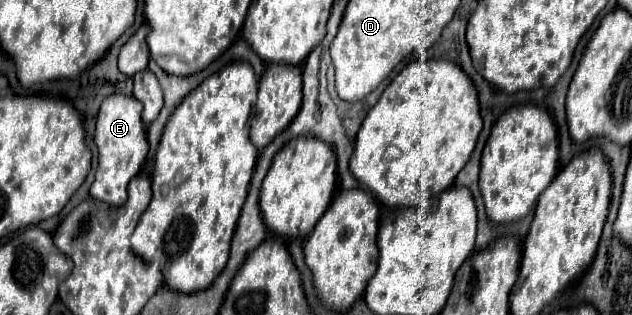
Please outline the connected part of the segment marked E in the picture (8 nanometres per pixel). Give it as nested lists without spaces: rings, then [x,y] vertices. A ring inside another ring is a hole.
[[[110,95],[102,101],[98,117],[96,117],[96,133],[94,141],[98,145],[98,171],[96,179],[90,187],[90,195],[98,201],[104,201],[108,205],[122,205],[128,197],[126,187],[132,177],[140,173],[140,167],[148,153],[148,139],[146,139],[146,127],[142,125],[142,105],[134,101],[134,97],[128,95]]]

